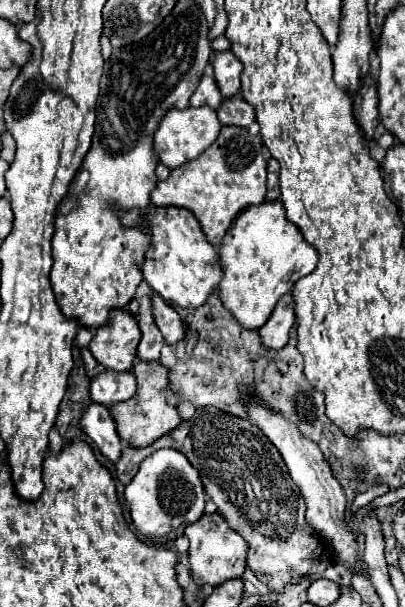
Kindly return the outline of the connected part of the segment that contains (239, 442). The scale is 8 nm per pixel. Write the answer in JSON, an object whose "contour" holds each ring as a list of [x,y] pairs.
{"contour":[[[202,407],[196,409],[194,417],[184,421],[184,427],[178,427],[178,431],[182,437],[178,435],[176,439],[176,433],[166,433],[144,449],[124,443],[122,457],[116,463],[118,479],[128,485],[144,457],[162,447],[180,449],[200,471],[204,491],[216,503],[218,513],[248,541],[248,565],[262,583],[272,591],[282,591],[288,583],[304,575],[324,573],[332,563],[332,555],[322,549],[318,541],[320,535],[308,525],[304,517],[304,497],[288,475],[288,467],[278,449],[260,433],[258,425],[214,407]]]}

